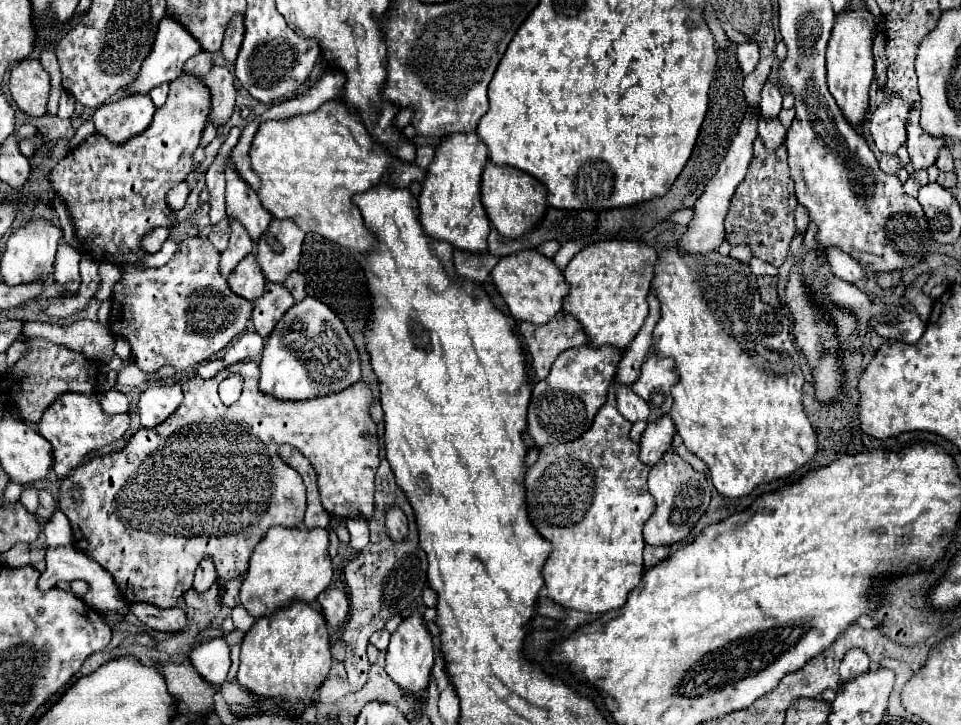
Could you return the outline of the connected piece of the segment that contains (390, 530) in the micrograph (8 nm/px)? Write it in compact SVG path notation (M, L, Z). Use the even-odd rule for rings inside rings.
M390 508L390 512L386 512L384 516L384 524L386 524L386 534L390 534L390 540L394 540L396 544L398 540L406 538L408 520L400 508Z

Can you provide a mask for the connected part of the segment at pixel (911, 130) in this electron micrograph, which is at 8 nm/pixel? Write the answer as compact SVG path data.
M914 108L910 112L908 124L906 124L906 132L908 132L906 146L908 146L908 154L910 154L914 170L926 170L926 168L930 168L936 162L938 152L944 146L944 140L934 138L928 132L924 132L920 128L918 120L920 120L920 112Z

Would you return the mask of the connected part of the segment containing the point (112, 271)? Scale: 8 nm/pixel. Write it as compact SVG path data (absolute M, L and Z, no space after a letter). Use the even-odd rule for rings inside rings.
M100 262L98 274L100 274L100 284L98 284L98 290L94 294L94 300L104 302L104 300L110 300L114 284L122 278L122 270L110 262Z

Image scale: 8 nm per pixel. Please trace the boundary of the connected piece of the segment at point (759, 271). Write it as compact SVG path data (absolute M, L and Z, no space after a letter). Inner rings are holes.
M752 258L752 260L750 260L750 268L752 268L752 272L754 272L756 276L764 276L764 274L776 274L776 272L778 272L778 268L774 268L772 264L766 264L766 262L758 260L758 258Z

